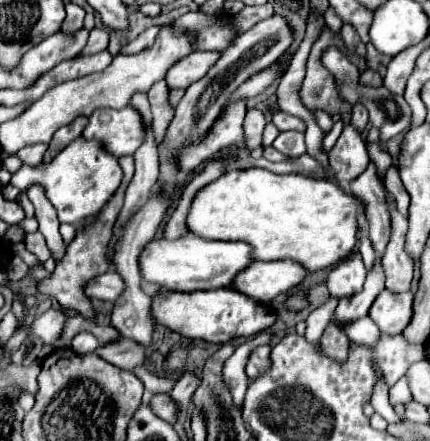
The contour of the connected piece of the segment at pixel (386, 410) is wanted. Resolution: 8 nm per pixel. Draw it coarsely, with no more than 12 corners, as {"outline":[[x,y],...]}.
{"outline":[[378,385],[372,407],[388,423],[404,423],[388,403],[388,389]]}

